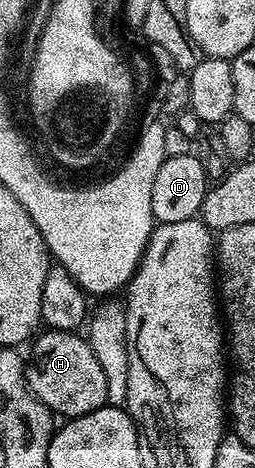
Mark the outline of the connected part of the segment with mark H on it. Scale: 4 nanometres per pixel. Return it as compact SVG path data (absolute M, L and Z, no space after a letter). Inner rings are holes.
M43 330L33 340L34 348L25 364L26 385L30 392L63 420L107 406L108 381L104 381L104 369L100 369L100 361L96 361L96 353L92 353L89 342L80 336L72 331Z

